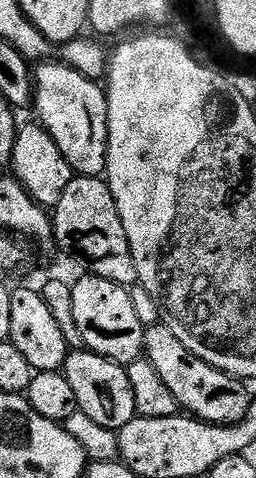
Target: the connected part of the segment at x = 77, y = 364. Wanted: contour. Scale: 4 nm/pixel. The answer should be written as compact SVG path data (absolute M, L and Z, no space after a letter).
M78 350L78 354L77 351L70 353L63 367L65 379L75 392L78 411L91 416L95 424L103 424L103 428L121 430L123 424L127 424L137 414L135 392L131 392L128 369L120 362L113 362L110 358L94 354L92 350Z

